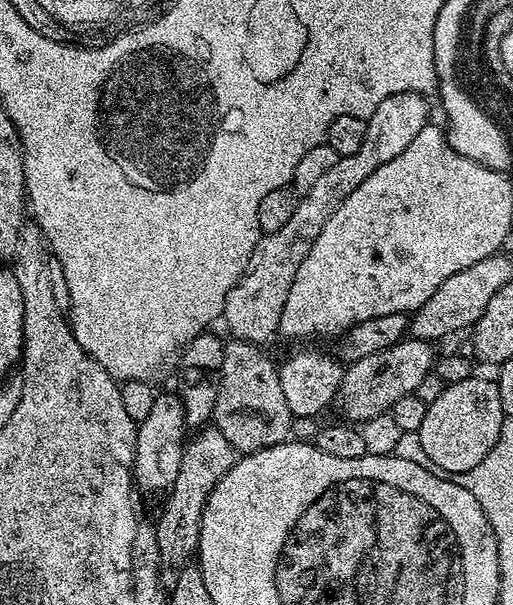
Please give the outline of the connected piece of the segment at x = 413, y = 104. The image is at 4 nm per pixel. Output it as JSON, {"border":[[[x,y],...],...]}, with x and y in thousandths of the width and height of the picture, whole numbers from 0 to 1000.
{"border":[[[786,152],[752,162],[752,169],[745,169],[745,175],[737,175],[737,182],[729,182],[729,188],[715,193],[713,228],[706,228],[706,243],[698,248],[698,255],[667,258],[659,268],[651,268],[651,276],[602,317],[585,324],[573,355],[542,380],[509,388],[507,398],[495,407],[495,420],[487,420],[487,433],[472,460],[452,474],[441,493],[433,529],[435,534],[444,534],[444,542],[452,547],[450,554],[458,560],[476,562],[481,569],[513,570],[515,562],[526,560],[538,547],[548,547],[546,527],[550,506],[558,506],[558,486],[565,486],[573,453],[581,453],[581,440],[596,433],[620,387],[635,380],[635,367],[651,360],[659,340],[667,340],[667,334],[674,334],[674,327],[682,327],[682,321],[690,321],[690,314],[698,314],[698,307],[706,307],[706,301],[713,301],[713,294],[721,294],[721,288],[729,288],[737,274],[752,274],[752,268],[768,268],[768,261],[776,261],[776,255],[784,255],[784,248],[791,248],[791,241],[799,241],[799,235],[815,228],[815,215],[823,215],[838,202],[834,165],[836,160],[825,152]]]}

